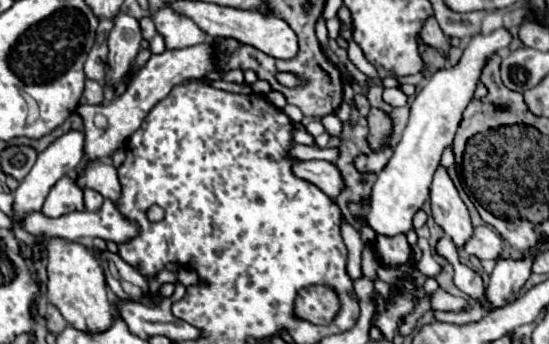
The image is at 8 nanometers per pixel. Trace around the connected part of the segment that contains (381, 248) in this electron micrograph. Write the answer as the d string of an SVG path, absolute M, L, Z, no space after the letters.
M404 234L398 236L378 236L374 238L374 254L382 266L397 268L410 264L412 248Z

